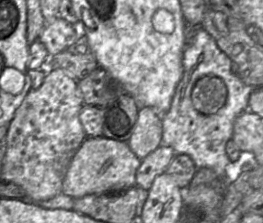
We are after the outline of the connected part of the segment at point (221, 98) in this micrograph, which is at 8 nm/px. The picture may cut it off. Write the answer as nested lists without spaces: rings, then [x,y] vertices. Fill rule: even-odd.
[[[216,76],[200,78],[192,89],[192,104],[203,115],[218,112],[227,99],[227,87],[224,81]]]

